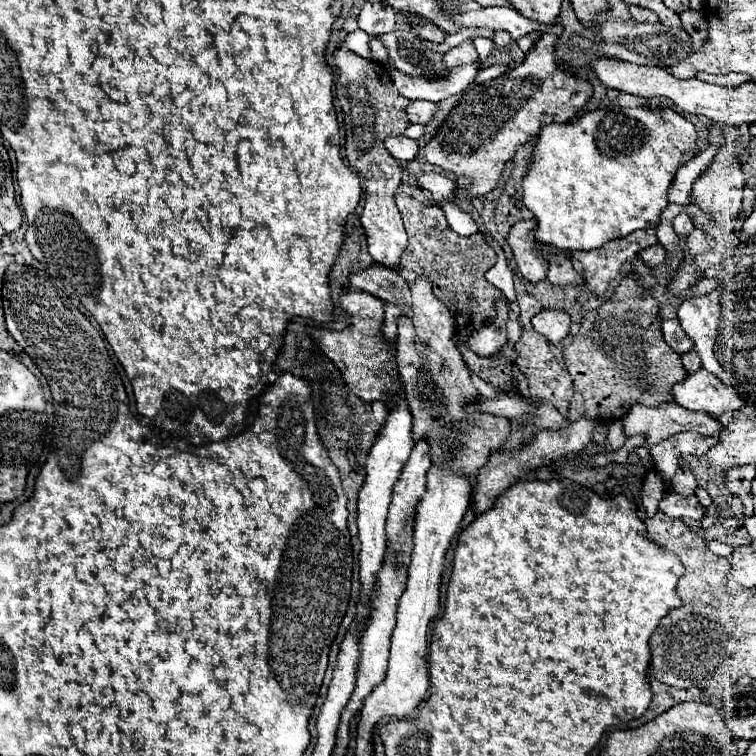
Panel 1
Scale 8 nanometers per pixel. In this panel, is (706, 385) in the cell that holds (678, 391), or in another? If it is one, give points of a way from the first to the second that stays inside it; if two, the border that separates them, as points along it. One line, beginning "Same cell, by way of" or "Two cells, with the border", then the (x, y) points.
Same cell, by way of (692, 387)

